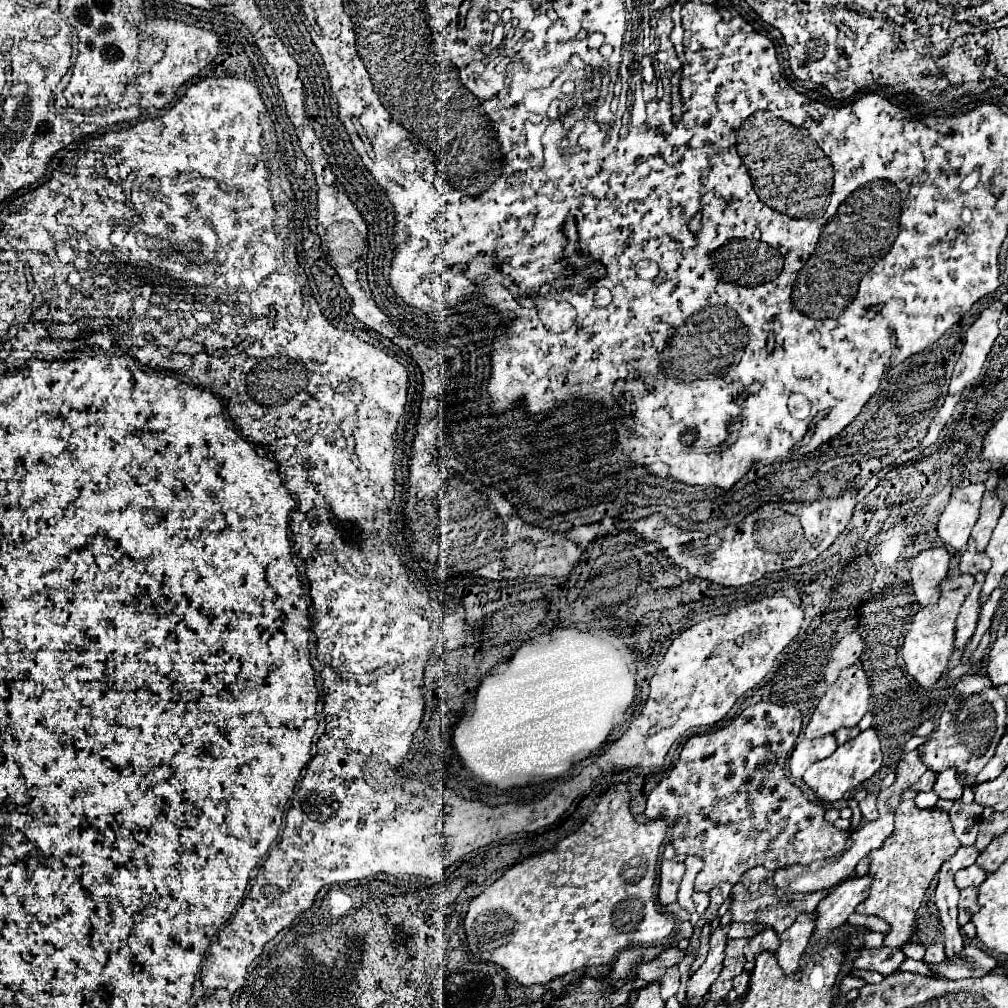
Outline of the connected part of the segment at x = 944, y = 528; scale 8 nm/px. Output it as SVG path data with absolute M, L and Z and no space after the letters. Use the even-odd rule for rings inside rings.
M971 483L951 495L949 505L945 507L937 523L937 533L939 539L945 543L945 547L951 547L959 553L967 551L971 529L979 519L983 493L985 493L985 483Z

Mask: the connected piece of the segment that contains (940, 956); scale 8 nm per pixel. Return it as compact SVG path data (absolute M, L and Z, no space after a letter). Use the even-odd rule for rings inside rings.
M935 943L935 945L927 947L927 953L925 953L923 961L925 961L925 963L943 963L943 961L945 961L943 943Z

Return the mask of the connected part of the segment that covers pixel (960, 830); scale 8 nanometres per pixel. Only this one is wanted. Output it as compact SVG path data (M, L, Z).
M961 799L955 801L953 807L951 807L949 817L951 817L951 823L953 823L955 835L963 845L973 845L975 843L983 809L983 805L975 802L967 805Z

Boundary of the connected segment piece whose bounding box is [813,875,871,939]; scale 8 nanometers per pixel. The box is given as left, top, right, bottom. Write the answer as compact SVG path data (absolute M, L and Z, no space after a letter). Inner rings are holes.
M869 875L849 877L843 883L839 883L817 907L819 917L815 921L813 939L821 939L835 927L841 927L843 923L847 923L855 907L867 899L869 889L871 889Z

